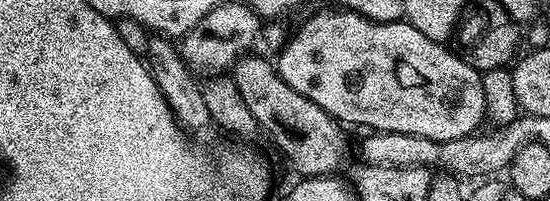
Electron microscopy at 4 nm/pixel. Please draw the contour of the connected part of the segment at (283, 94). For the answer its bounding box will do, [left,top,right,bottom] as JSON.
[230,54,348,177]

